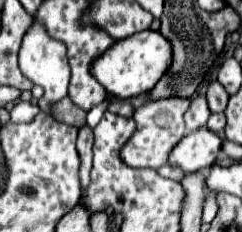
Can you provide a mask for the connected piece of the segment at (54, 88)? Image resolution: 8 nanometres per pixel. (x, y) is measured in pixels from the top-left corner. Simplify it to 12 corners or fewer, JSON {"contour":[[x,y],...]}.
{"contour":[[39,23],[23,37],[19,69],[45,93],[37,101],[51,115],[67,97],[69,63],[63,43]]}

